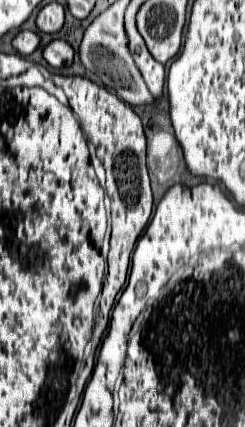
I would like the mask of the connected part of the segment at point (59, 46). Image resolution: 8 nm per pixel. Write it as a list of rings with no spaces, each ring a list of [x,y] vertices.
[[[56,39],[56,41],[52,41],[52,43],[44,49],[44,59],[48,61],[48,65],[60,69],[60,67],[70,65],[70,63],[74,61],[74,53],[76,53],[76,51],[72,49],[70,43]]]

